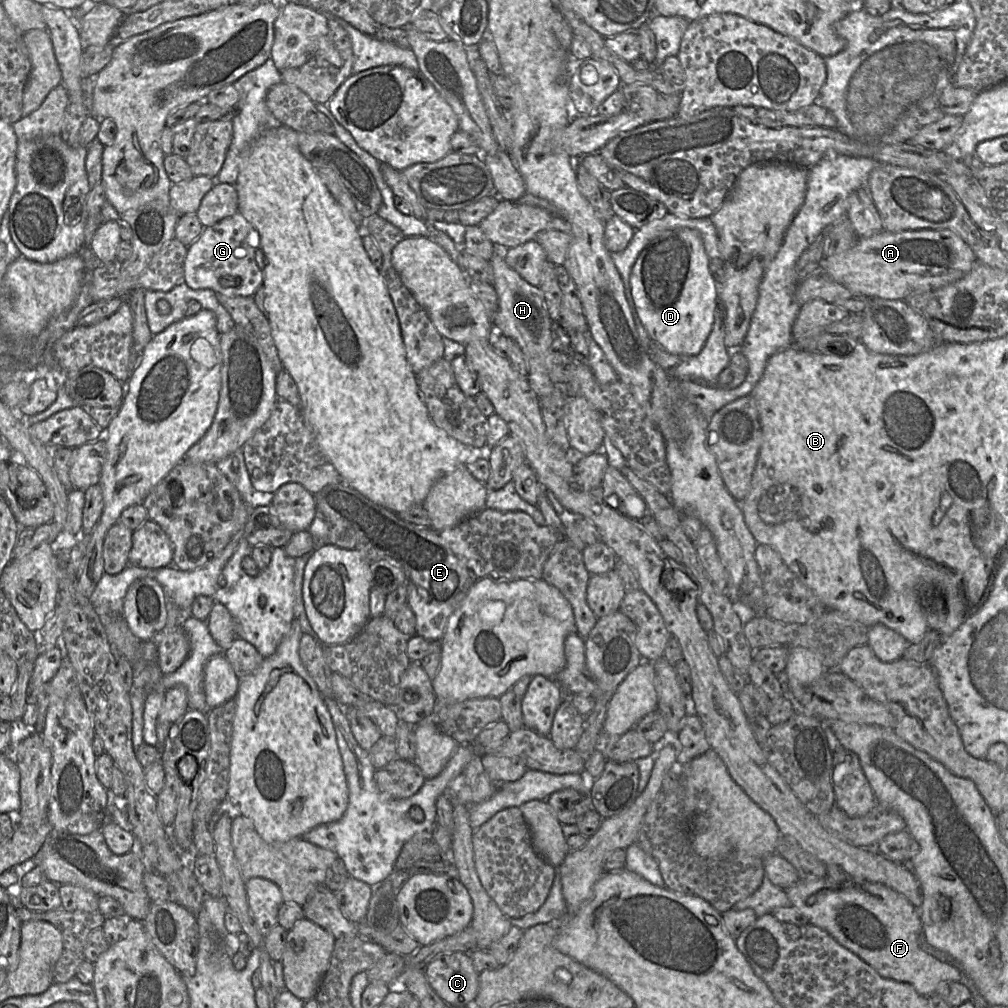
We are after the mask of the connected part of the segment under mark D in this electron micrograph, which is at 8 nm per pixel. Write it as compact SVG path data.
M689 228L667 230L654 238L633 266L630 284L638 315L650 337L671 354L694 356L701 352L719 308L719 286L714 281L702 237Z

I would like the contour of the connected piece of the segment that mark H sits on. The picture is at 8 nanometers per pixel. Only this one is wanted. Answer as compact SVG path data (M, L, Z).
M494 244L490 265L493 269L492 286L498 297L498 309L491 318L496 334L502 334L513 339L520 346L528 364L528 381L530 387L541 399L549 395L555 384L551 381L546 368L546 356L552 342L552 320L546 306L544 293L539 287L524 280L506 263L506 253L509 248Z

